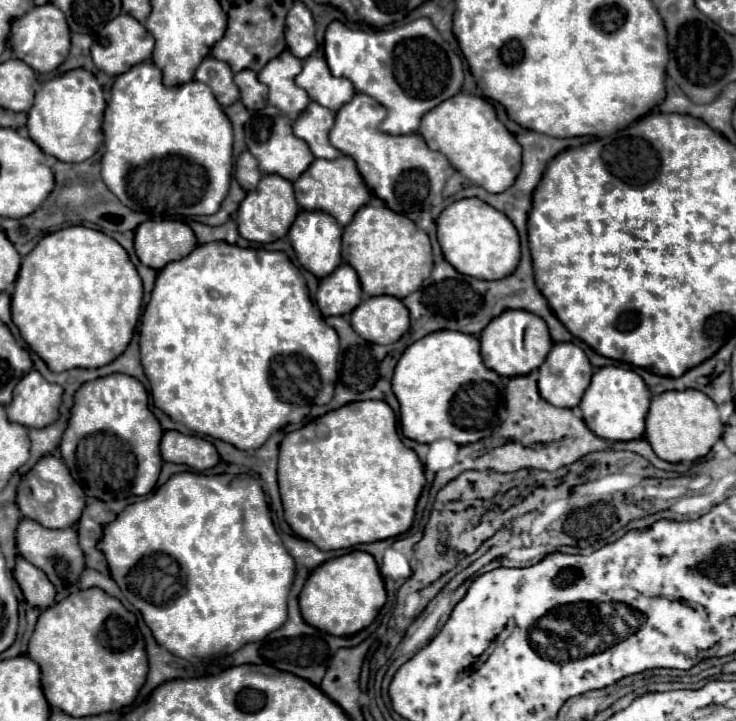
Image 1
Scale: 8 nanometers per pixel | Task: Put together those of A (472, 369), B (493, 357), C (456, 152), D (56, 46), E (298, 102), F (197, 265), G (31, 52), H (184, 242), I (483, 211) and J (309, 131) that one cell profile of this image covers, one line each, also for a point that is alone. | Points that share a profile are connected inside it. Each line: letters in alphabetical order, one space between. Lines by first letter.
A
B
C
D G
E
F
H
I
J

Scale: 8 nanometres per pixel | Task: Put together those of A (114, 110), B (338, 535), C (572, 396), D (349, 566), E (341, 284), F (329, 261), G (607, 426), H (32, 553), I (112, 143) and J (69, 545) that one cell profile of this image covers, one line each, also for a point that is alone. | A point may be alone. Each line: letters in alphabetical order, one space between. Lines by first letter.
A I
B
C
D
E
F
G
H J

